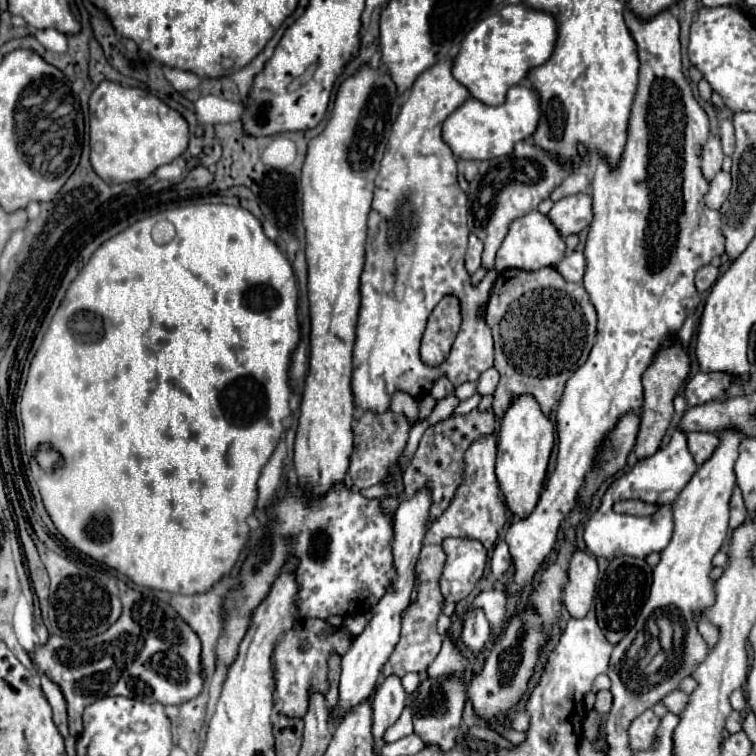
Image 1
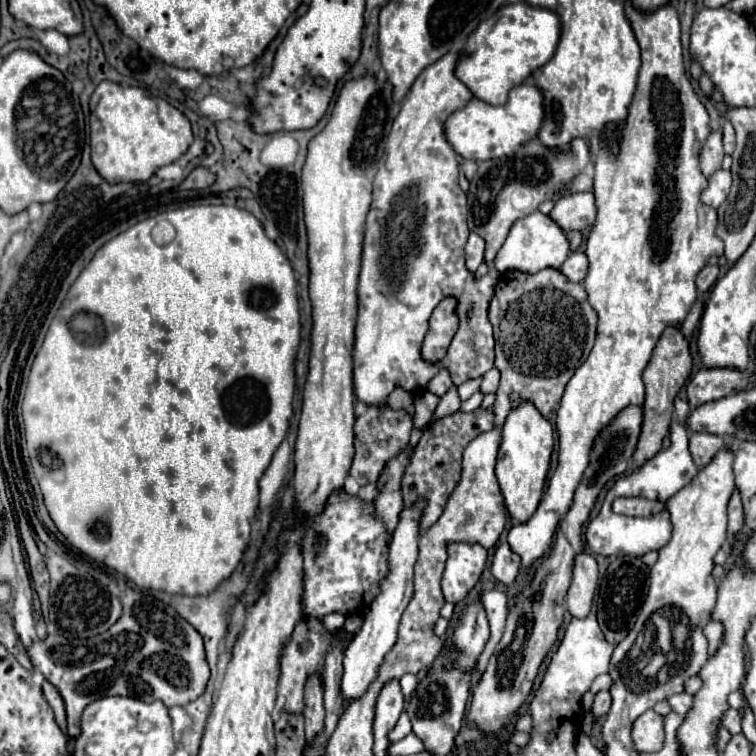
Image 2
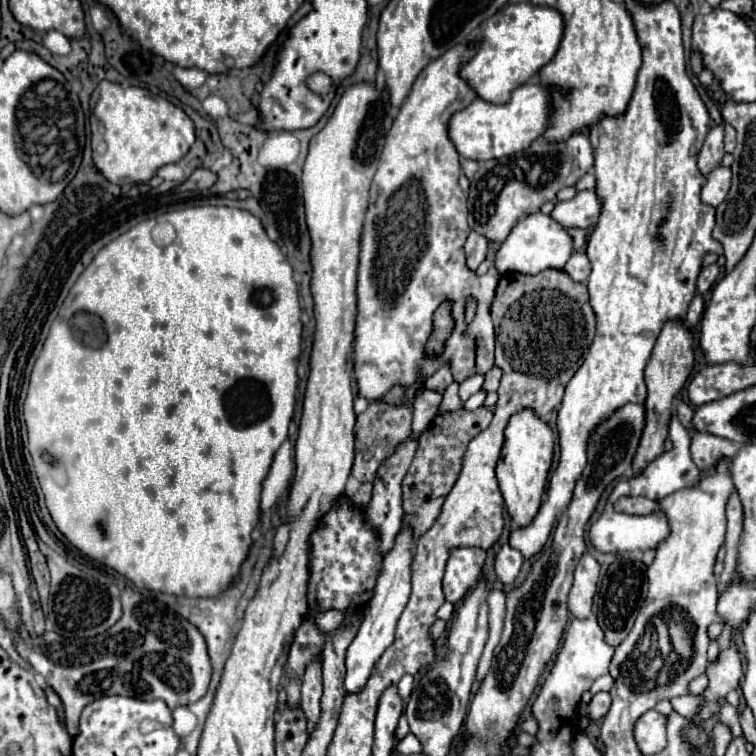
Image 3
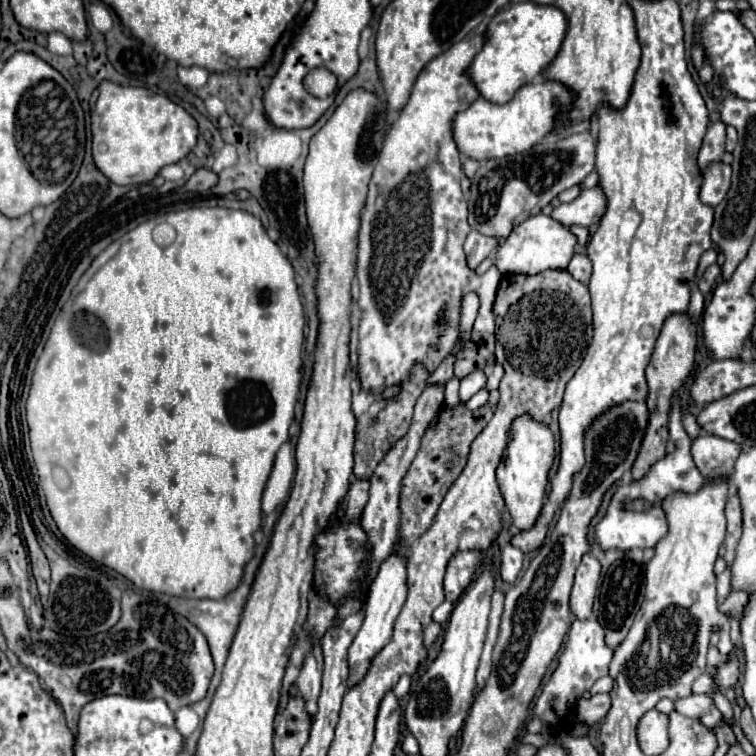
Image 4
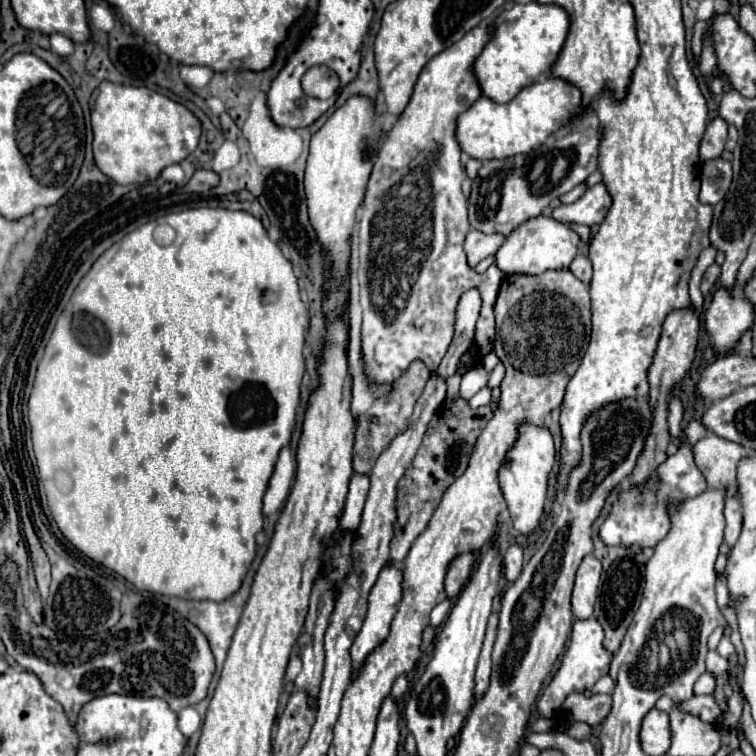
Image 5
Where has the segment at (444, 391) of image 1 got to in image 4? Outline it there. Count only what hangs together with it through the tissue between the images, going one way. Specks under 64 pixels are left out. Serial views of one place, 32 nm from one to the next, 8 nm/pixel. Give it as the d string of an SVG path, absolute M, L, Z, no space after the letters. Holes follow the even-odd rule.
M454 354L452 356L448 356L436 370L434 370L434 374L430 374L428 376L428 384L442 384L442 386L446 386L446 382L452 378L452 368L454 368Z

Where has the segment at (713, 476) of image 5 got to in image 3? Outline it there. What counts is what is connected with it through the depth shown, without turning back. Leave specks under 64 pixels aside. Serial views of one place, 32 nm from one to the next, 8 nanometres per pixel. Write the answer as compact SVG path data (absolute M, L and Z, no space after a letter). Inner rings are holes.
M692 434L692 444L690 444L692 460L694 464L704 472L706 468L714 466L720 458L734 458L738 452L738 446L726 438L714 436L714 434Z

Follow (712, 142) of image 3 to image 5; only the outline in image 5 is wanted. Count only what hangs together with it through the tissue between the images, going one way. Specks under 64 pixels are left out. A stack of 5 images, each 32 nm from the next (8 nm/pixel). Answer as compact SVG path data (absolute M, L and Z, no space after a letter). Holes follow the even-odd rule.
M722 118L708 122L706 134L700 144L700 164L702 164L702 160L714 160L714 158L722 156L726 136L728 136L728 124Z

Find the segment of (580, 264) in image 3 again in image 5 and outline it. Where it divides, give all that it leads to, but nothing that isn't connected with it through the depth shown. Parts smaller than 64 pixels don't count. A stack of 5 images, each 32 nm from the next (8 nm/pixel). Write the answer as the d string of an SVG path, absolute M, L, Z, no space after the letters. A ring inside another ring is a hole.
M578 254L578 256L572 260L572 264L570 264L568 270L570 270L578 280L582 280L584 284L590 284L590 280L592 280L592 264L590 264L588 256Z

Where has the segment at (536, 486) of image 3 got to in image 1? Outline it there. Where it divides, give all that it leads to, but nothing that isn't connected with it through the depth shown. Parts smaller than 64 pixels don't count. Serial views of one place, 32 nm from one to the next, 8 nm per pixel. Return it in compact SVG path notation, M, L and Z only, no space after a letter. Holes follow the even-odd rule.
M530 394L516 396L500 420L498 454L496 454L496 476L500 482L500 490L514 516L524 518L534 510L540 498L552 446L554 446L554 426L542 414L540 404Z

